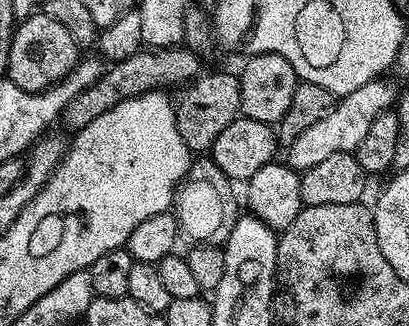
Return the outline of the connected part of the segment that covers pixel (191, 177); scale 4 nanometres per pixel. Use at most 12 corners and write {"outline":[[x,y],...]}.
{"outline":[[197,157],[176,190],[189,243],[220,246],[238,217],[233,179]]}

